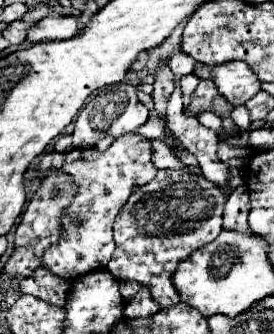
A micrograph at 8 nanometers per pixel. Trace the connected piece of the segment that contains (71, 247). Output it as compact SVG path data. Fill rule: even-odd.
M126 134L118 140L114 140L110 144L110 148L106 152L98 152L96 148L86 148L86 150L70 150L70 152L48 152L44 154L42 162L38 164L40 168L40 178L46 176L52 168L58 168L66 174L70 174L74 178L74 182L80 186L80 192L76 194L74 202L66 208L66 216L62 218L62 236L58 240L58 244L50 246L44 254L44 266L60 276L60 278L76 278L80 274L86 274L90 270L102 270L106 268L106 264L110 262L112 258L112 252L114 252L114 240L112 240L112 224L114 224L114 218L118 214L118 210L126 204L128 196L132 194L132 186L142 186L146 182L150 182L154 176L156 176L156 166L152 162L152 142L140 134Z

